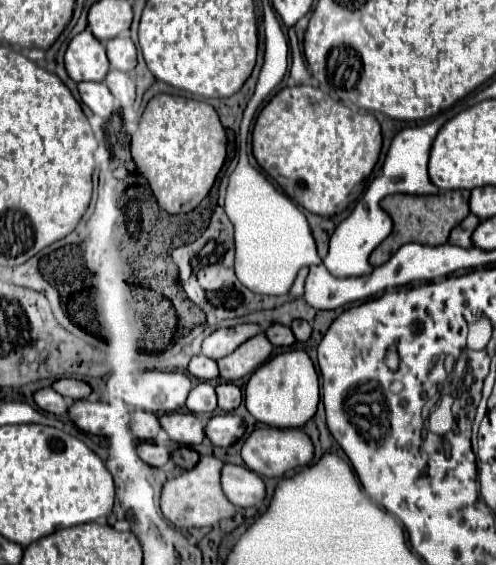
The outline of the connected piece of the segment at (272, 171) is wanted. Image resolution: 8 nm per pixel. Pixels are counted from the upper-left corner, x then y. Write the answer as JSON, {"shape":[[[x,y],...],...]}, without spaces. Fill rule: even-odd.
{"shape":[[[311,85],[281,89],[253,125],[253,155],[261,169],[301,207],[331,217],[357,201],[381,153],[381,127],[371,113],[353,113]]]}

